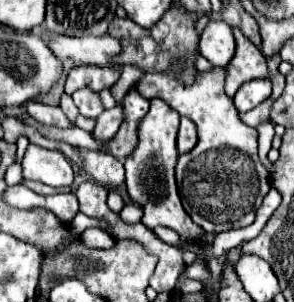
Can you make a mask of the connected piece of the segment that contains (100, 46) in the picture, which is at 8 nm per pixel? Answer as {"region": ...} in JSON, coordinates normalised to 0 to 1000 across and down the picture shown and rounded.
{"region":[[[190,113],[190,126],[177,126],[177,139],[163,139],[163,159],[204,192],[204,199],[224,199],[224,192],[245,192],[245,199],[259,199],[259,205],[279,205],[279,212],[327,212],[327,219],[374,219],[374,225],[388,225],[381,212],[374,212],[374,192],[388,185],[388,179],[401,179],[408,172],[408,139],[395,132],[395,126],[381,126],[381,119],[367,119],[367,113],[354,113],[354,119],[276,119],[276,123],[238,123],[224,116]]]}

